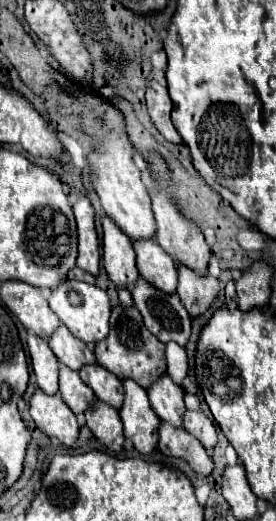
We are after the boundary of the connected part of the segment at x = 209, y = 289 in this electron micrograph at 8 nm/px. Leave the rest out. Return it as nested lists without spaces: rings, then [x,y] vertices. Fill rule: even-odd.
[[[178,265],[176,293],[182,299],[186,311],[192,317],[196,317],[196,315],[202,315],[212,305],[212,301],[220,293],[220,287],[218,287],[218,279],[214,275],[210,275],[210,273],[198,275],[190,267]]]

